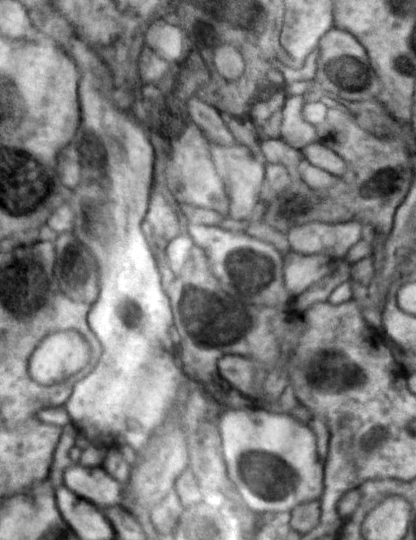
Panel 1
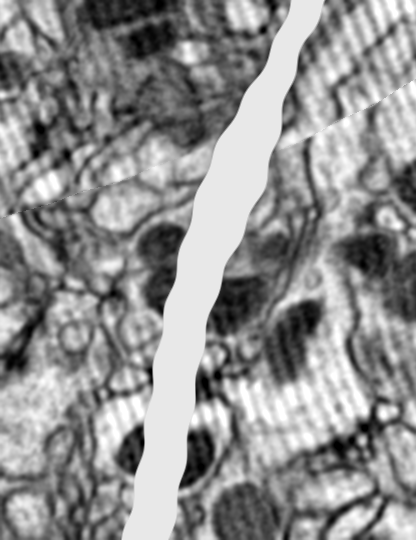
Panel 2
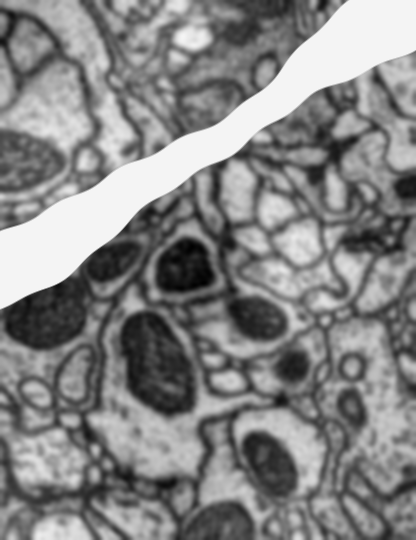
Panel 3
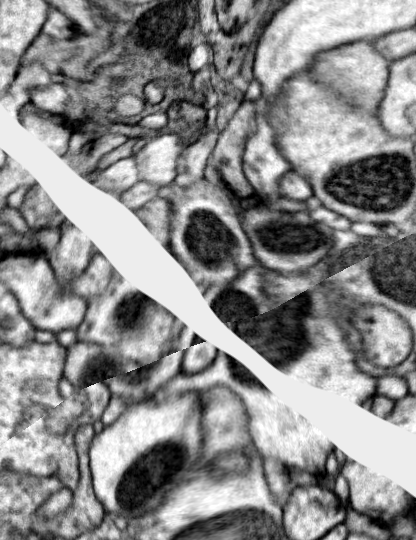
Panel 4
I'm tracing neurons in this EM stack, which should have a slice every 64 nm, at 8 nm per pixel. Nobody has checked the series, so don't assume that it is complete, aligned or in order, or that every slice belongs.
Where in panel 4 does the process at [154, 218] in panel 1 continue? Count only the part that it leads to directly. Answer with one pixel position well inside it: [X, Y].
[227, 159]

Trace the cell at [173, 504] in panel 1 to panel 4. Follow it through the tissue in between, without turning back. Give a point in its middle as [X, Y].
[278, 478]

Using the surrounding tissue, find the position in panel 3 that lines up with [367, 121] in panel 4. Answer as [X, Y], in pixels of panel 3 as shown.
[27, 101]

